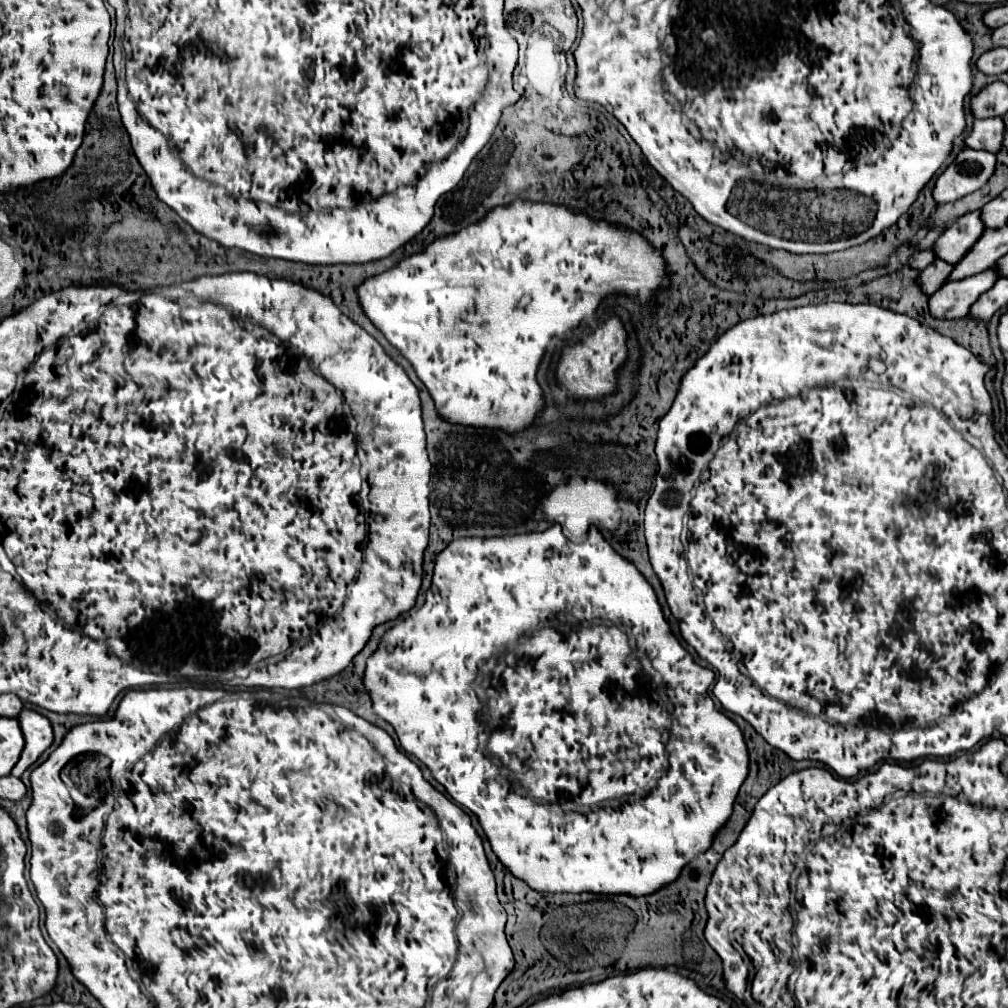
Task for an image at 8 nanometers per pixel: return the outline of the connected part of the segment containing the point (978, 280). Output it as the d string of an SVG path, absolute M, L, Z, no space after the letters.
M985 270L981 274L947 282L937 290L933 296L929 296L929 312L933 318L939 320L959 320L965 318L969 312L969 306L987 292L997 282L995 270Z

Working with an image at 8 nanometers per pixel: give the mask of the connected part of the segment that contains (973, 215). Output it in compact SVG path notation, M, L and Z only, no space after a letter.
M979 210L969 212L957 218L953 224L949 224L943 230L943 234L935 240L931 250L935 250L937 258L949 264L957 264L981 234L983 234L983 222L979 218Z

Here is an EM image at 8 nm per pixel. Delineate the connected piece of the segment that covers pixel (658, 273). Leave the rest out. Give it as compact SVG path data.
M515 200L511 206L491 210L481 222L467 226L467 228L459 230L457 234L437 238L423 252L407 256L395 268L379 274L375 278L367 278L357 288L357 294L359 294L361 306L363 306L365 314L371 318L371 322L413 364L419 380L427 386L431 398L435 400L435 406L437 406L441 418L445 418L451 424L477 426L477 428L503 428L505 432L519 432L519 430L531 426L537 410L543 408L543 394L541 394L541 386L537 384L537 366L545 354L549 340L555 334L567 334L569 330L573 330L583 318L591 316L595 312L595 308L599 306L601 298L611 292L639 294L641 302L649 304L651 294L667 284L669 284L669 280L665 274L665 262L663 262L661 254L657 250L653 250L649 246L649 242L645 242L643 236L635 234L633 230L609 226L607 222L593 222L587 214L575 214L565 206Z

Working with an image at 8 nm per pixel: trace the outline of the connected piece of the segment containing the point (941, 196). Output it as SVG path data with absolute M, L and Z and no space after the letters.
M963 148L951 164L937 176L933 200L937 204L955 202L979 190L995 170L995 154Z

